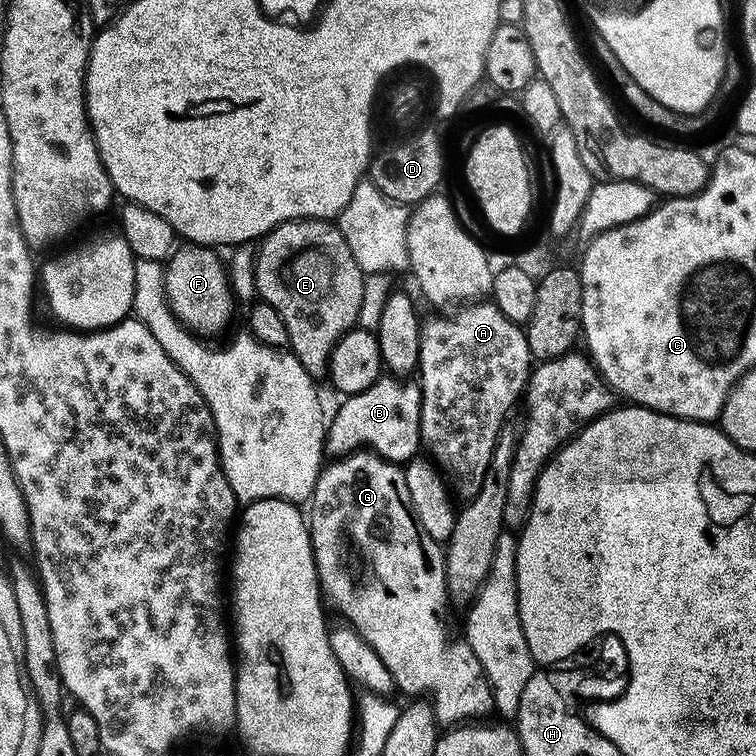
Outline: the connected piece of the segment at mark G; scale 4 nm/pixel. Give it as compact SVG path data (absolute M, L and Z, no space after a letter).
M361 450L351 452L349 456L341 456L335 462L328 462L321 467L320 476L316 479L316 490L312 494L310 501L312 507L312 516L310 512L310 531L312 533L312 553L316 559L316 573L320 579L320 591L323 599L329 605L333 604L342 615L345 616L347 627L353 628L364 641L375 650L378 658L386 666L386 670L392 676L392 683L397 689L401 688L404 692L409 692L412 698L420 698L423 692L428 692L431 688L440 688L445 684L446 687L452 688L456 680L448 676L448 672L460 676L460 716L461 721L476 722L481 718L488 718L493 715L496 703L492 697L492 687L488 684L488 676L484 672L482 662L474 654L474 650L466 642L461 643L460 664L448 660L448 636L444 633L444 624L440 621L440 616L444 616L450 609L448 598L448 579L444 573L444 553L441 541L430 538L422 526L422 522L416 516L416 507L414 498L410 498L410 486L406 486L406 478L401 465L392 463L391 460L384 460L371 450Z

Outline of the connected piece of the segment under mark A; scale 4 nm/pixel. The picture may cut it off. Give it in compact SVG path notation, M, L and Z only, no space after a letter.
M472 302L456 311L460 310L461 312L456 312L453 316L436 314L440 316L432 316L429 320L427 317L423 321L420 330L420 366L418 369L418 383L420 385L420 443L423 451L431 457L436 467L446 477L451 491L457 497L460 495L461 501L467 502L474 498L474 494L478 494L478 490L482 490L482 478L486 478L486 470L490 466L490 458L494 454L496 439L502 430L502 426L511 417L508 415L511 414L512 407L516 404L516 399L519 396L521 399L525 395L528 387L528 377L534 367L534 361L530 354L530 346L528 345L525 329L521 325L510 322L506 318L506 314L502 314L502 310L496 304L491 302Z

